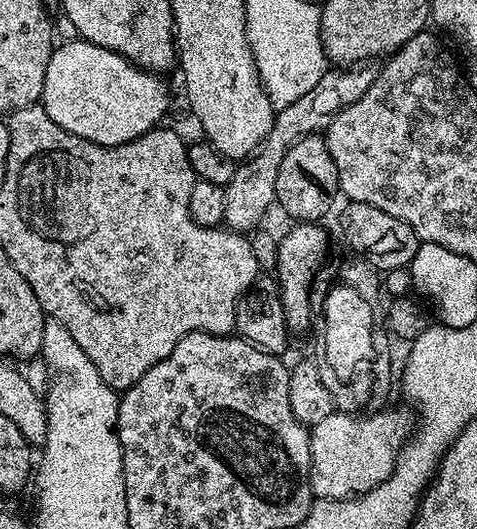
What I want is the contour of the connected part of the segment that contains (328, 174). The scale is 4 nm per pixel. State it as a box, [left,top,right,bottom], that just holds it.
[275,134,340,223]

